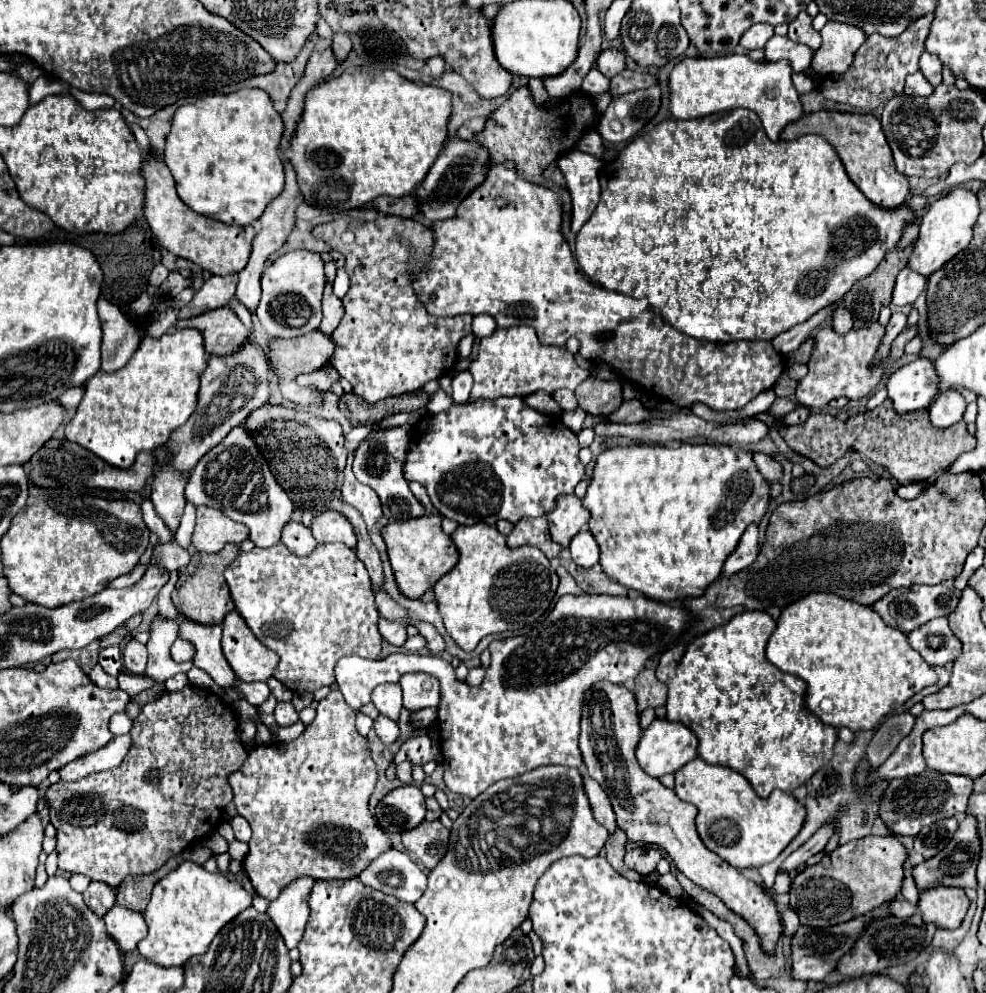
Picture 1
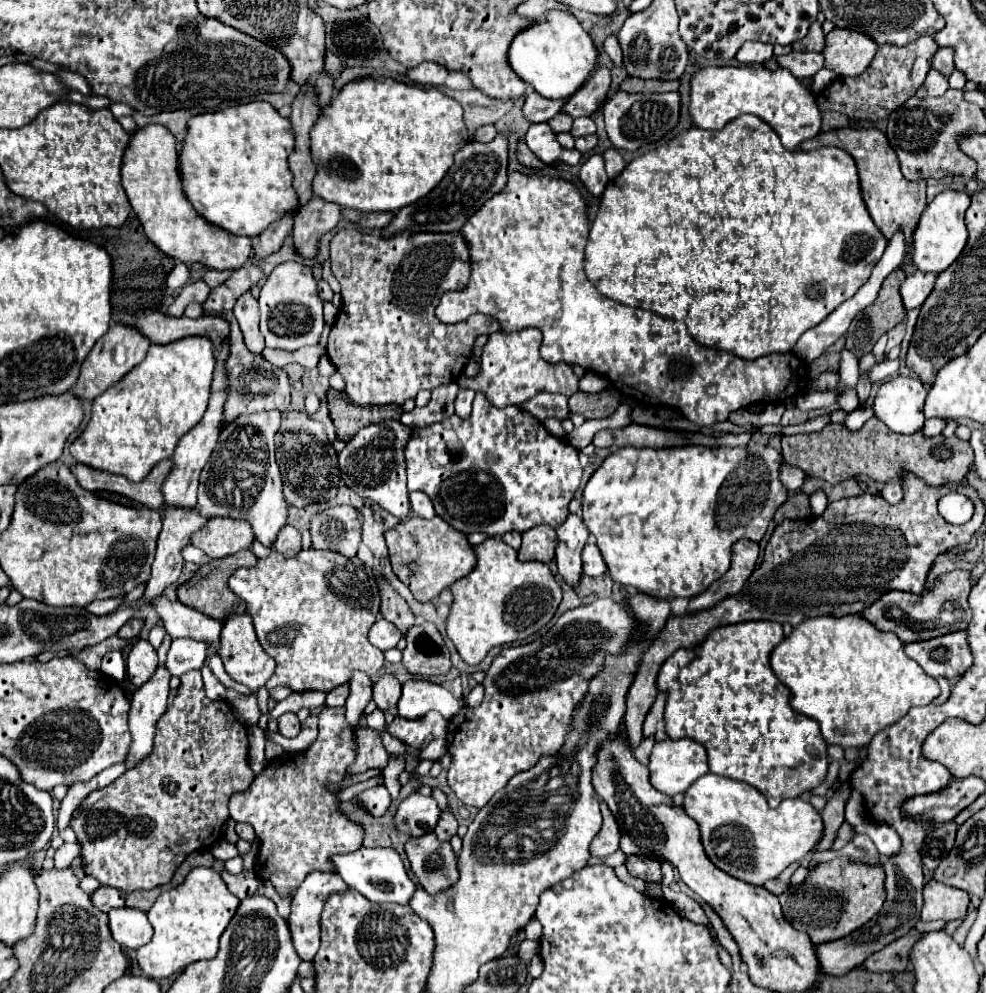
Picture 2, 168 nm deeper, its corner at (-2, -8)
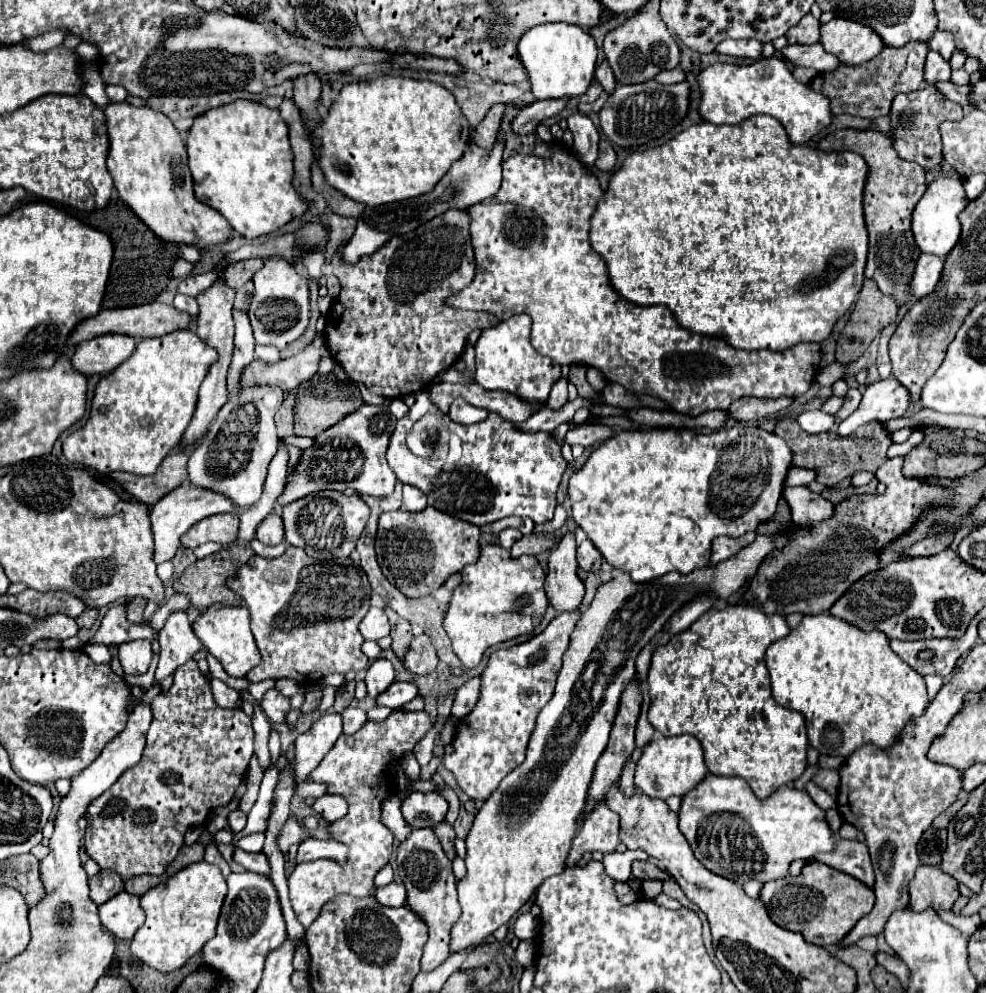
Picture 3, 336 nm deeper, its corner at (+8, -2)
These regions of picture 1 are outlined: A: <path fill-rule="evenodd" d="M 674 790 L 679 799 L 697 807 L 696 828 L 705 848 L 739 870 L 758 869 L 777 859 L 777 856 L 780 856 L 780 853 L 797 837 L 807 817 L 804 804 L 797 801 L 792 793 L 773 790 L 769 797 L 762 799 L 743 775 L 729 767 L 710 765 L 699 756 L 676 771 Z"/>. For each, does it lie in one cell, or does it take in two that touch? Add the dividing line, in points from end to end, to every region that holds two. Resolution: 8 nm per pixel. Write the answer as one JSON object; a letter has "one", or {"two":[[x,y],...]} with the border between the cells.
{"A":"one"}

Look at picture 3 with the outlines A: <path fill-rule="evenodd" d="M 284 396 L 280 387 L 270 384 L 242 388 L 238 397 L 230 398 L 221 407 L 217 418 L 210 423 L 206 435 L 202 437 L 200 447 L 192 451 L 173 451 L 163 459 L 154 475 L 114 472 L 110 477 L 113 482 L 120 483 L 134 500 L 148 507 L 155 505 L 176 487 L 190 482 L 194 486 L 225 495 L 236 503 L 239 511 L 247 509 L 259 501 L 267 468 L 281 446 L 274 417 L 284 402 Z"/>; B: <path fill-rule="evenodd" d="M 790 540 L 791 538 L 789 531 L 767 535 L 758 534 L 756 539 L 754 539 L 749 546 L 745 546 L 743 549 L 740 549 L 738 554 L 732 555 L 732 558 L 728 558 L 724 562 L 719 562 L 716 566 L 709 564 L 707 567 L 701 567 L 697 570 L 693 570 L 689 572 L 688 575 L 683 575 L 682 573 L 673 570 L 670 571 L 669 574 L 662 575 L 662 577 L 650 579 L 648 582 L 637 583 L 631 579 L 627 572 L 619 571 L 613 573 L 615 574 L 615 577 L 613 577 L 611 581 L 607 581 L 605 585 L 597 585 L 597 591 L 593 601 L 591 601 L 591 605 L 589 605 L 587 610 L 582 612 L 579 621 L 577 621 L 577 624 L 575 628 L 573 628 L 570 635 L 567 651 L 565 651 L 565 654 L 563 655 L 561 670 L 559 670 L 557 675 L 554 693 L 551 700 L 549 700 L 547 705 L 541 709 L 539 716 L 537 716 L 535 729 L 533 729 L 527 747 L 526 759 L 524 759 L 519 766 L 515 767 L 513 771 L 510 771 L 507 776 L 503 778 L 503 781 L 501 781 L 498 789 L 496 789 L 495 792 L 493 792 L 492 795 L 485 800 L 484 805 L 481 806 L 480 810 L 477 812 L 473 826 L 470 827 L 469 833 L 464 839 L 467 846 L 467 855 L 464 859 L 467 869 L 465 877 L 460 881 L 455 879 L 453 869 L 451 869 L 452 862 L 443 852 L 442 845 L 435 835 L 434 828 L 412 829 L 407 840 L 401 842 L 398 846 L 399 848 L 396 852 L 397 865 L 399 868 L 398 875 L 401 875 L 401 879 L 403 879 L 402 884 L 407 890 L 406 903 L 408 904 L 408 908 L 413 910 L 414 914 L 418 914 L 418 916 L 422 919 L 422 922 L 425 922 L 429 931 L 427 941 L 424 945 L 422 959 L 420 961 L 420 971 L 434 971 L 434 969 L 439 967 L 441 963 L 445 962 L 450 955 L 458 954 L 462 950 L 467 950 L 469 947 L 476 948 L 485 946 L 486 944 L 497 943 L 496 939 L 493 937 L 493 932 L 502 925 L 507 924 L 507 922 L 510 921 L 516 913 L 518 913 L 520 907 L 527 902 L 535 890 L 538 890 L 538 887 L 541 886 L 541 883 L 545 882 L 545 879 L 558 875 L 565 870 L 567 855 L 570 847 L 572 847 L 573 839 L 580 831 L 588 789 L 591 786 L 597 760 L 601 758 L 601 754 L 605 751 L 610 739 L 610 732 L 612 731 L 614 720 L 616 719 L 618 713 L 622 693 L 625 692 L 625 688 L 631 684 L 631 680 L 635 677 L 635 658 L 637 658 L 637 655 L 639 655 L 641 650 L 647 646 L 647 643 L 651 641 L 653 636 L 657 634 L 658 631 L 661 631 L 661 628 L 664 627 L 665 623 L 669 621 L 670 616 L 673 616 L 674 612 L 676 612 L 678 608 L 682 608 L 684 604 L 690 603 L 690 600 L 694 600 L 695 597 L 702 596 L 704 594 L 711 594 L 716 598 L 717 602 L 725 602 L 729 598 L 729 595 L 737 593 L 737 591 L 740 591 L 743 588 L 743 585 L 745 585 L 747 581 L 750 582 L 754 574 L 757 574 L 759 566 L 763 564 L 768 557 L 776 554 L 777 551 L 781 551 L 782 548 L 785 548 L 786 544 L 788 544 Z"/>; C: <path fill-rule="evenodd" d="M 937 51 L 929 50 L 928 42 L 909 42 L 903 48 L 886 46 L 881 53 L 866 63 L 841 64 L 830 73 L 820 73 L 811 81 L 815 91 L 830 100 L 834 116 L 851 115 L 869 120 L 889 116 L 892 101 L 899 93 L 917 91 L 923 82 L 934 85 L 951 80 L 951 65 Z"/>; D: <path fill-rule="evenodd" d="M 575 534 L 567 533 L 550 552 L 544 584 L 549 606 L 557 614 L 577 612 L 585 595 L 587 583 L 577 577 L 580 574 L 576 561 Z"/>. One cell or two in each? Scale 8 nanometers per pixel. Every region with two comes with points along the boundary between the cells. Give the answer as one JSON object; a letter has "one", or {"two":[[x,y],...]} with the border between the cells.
{"A":{"two":[[189,451],[187,459],[188,481]]},"B":{"two":[[458,881],[456,883],[456,891],[461,914],[449,931],[449,950],[451,954]]},"C":{"two":[[929,50],[926,53],[923,65],[924,81]]},"D":"one"}

